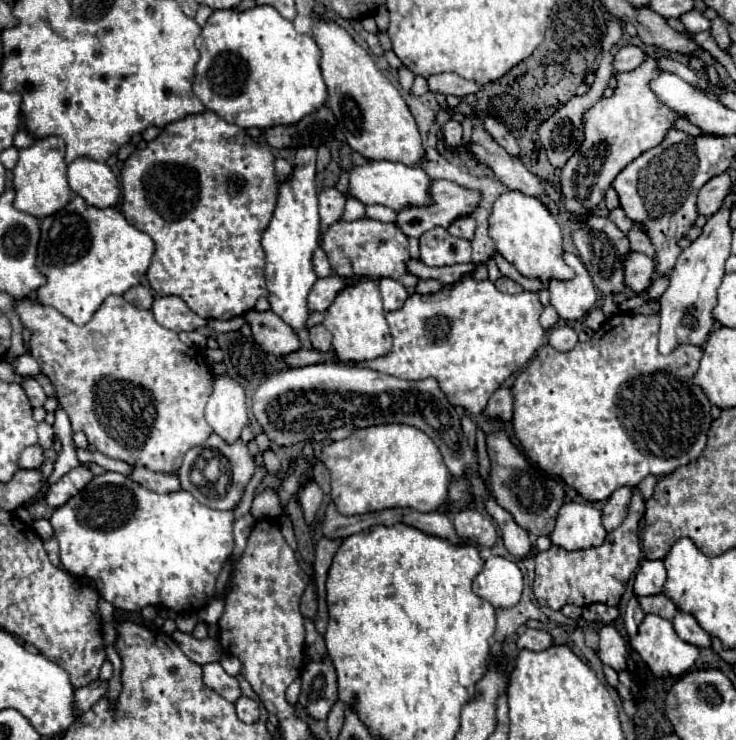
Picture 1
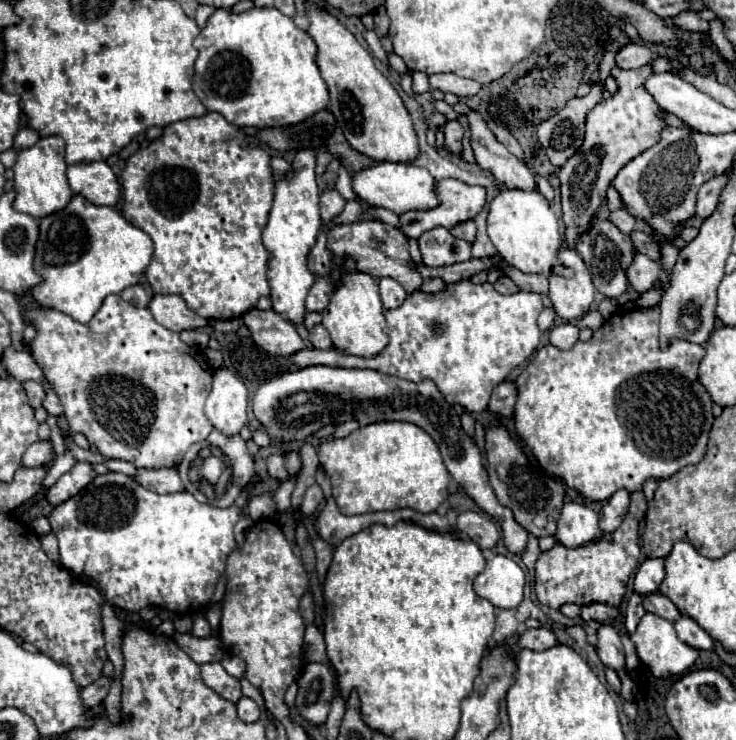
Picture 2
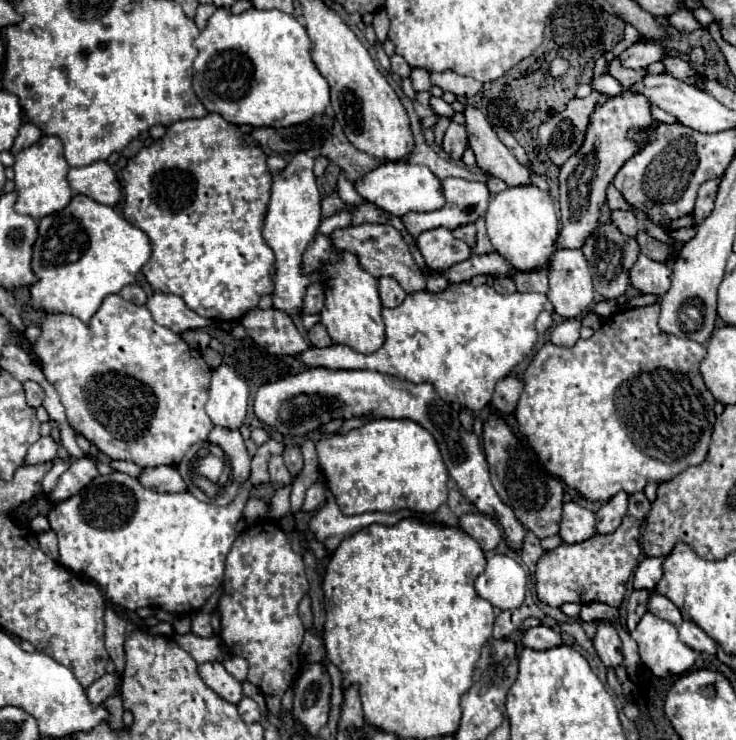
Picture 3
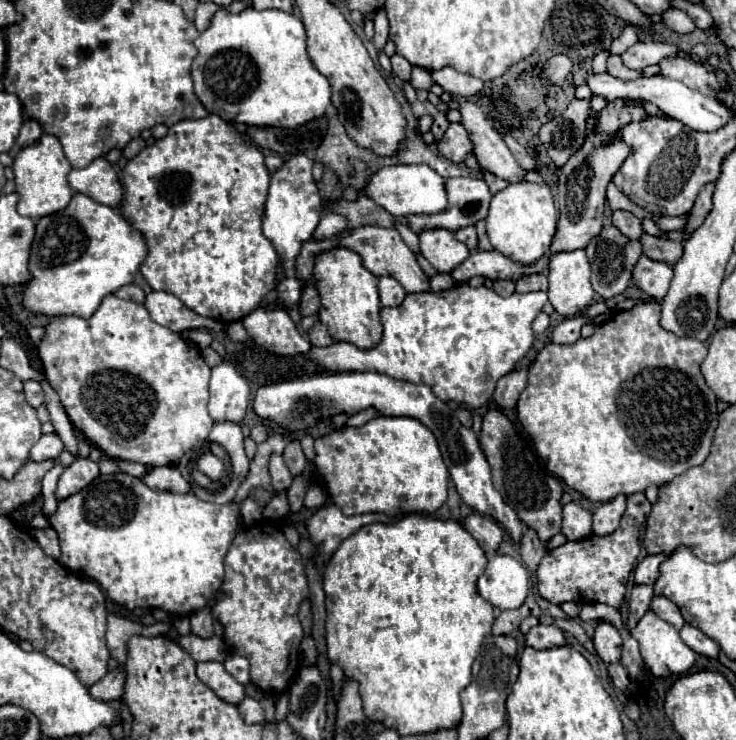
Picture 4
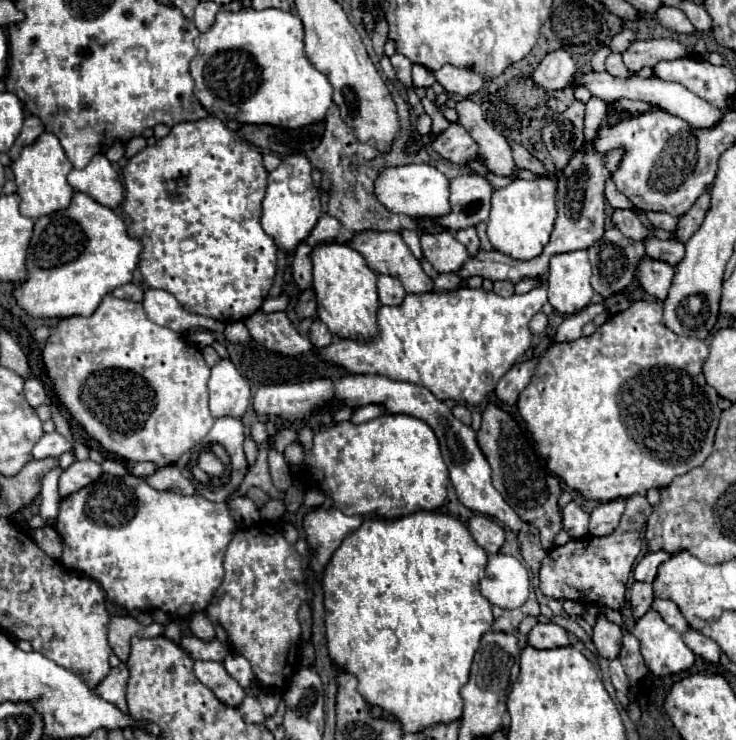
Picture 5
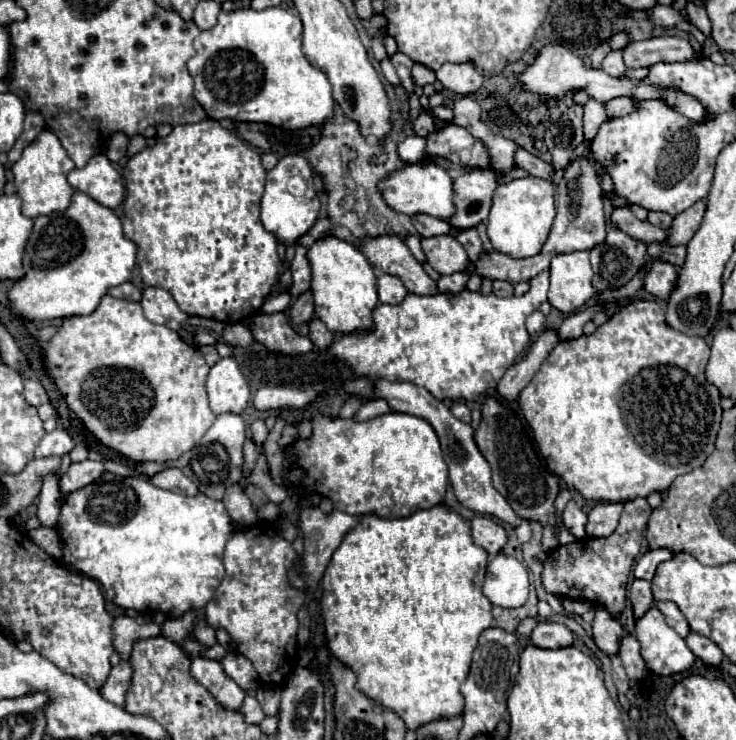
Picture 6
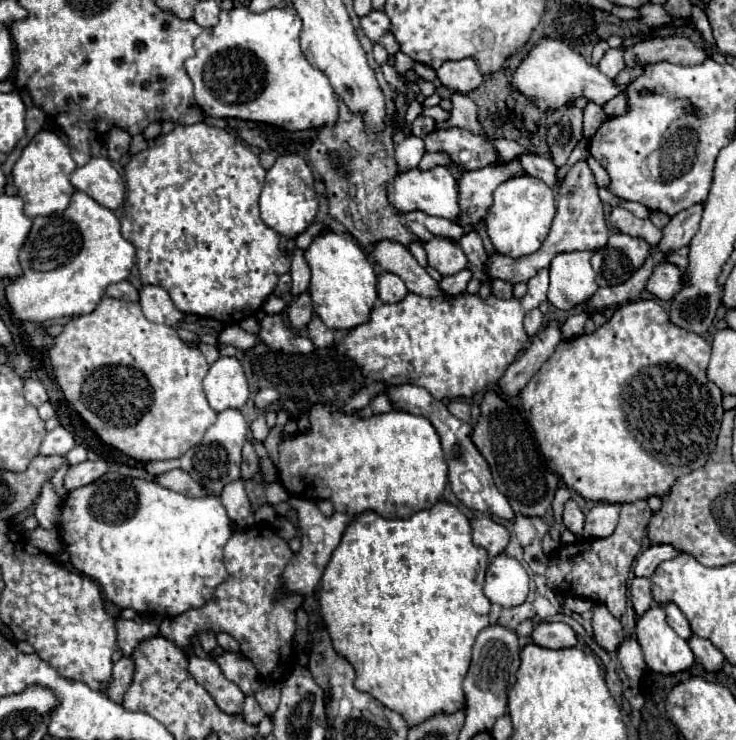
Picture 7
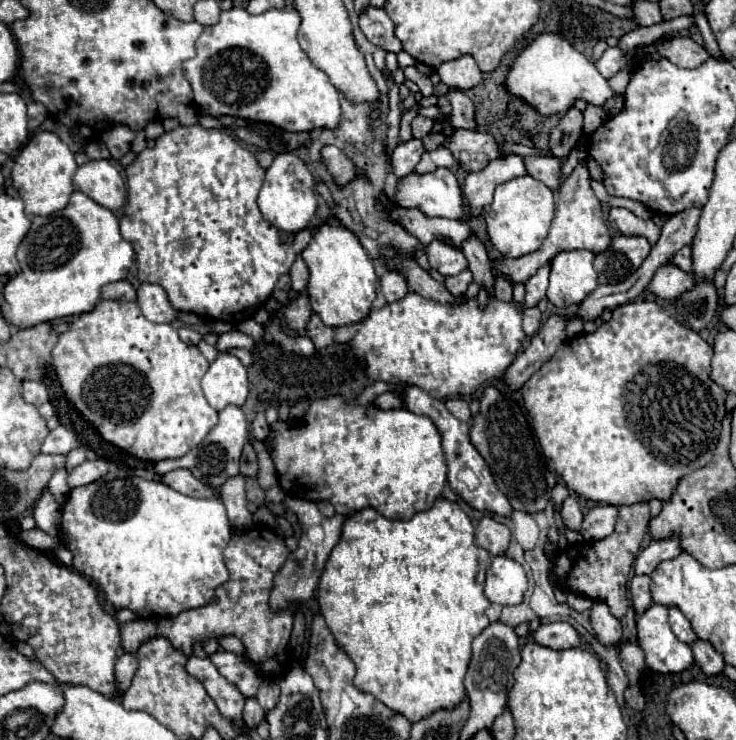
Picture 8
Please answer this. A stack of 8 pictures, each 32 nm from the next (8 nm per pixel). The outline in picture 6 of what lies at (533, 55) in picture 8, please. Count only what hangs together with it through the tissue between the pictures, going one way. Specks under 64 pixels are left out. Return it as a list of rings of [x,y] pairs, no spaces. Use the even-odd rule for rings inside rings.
[[[546,46],[540,54],[536,54],[536,62],[530,64],[522,74],[520,74],[520,82],[530,90],[536,92],[540,96],[562,96],[566,92],[576,92],[576,90],[586,90],[590,94],[590,98],[600,100],[600,102],[610,102],[618,96],[628,96],[632,100],[664,100],[674,112],[682,114],[684,118],[692,120],[694,124],[706,124],[708,120],[712,120],[716,114],[708,112],[708,108],[704,108],[704,104],[700,104],[700,100],[696,100],[694,96],[688,96],[686,92],[680,92],[680,88],[676,86],[664,86],[664,84],[650,84],[644,80],[626,80],[626,78],[614,78],[608,76],[602,70],[594,70],[594,68],[584,68],[582,60],[576,58],[568,48],[564,46]]]

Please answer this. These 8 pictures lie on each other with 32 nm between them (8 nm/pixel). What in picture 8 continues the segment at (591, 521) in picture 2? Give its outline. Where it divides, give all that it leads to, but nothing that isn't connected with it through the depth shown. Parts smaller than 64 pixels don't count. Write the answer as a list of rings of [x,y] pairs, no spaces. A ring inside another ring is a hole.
[[[572,496],[566,498],[564,504],[562,504],[562,520],[564,520],[566,528],[580,532],[580,528],[582,528],[582,520],[584,520],[584,514],[580,512],[580,508],[578,508],[578,504],[576,504],[576,500],[574,500]]]

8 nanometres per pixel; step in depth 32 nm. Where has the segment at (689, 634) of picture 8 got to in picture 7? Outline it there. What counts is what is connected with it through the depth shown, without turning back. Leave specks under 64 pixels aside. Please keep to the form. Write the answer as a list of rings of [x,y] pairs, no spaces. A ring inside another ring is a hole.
[[[668,602],[668,604],[660,604],[660,606],[664,608],[664,612],[666,612],[666,620],[668,620],[668,624],[672,626],[672,630],[674,630],[680,638],[688,640],[688,638],[692,636],[692,630],[690,630],[690,624],[688,624],[686,616],[680,612],[680,608],[676,608],[676,604],[672,604],[672,602]]]

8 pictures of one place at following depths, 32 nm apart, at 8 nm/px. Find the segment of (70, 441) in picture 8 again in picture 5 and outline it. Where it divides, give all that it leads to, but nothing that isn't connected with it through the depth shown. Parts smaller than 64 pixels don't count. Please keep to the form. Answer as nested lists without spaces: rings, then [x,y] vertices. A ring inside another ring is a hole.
[[[52,432],[52,434],[44,434],[40,438],[40,442],[34,446],[32,450],[32,458],[34,460],[44,460],[44,458],[58,458],[62,452],[70,450],[70,444],[58,434],[58,432]]]

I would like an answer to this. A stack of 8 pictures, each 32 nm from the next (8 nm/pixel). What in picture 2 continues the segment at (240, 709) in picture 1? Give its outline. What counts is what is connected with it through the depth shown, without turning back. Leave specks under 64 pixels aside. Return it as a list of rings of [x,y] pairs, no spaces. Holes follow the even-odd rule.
[[[242,696],[242,698],[236,702],[236,708],[238,708],[240,720],[244,720],[244,722],[256,722],[256,720],[260,718],[260,708],[258,708],[258,704],[256,704],[252,698]]]

